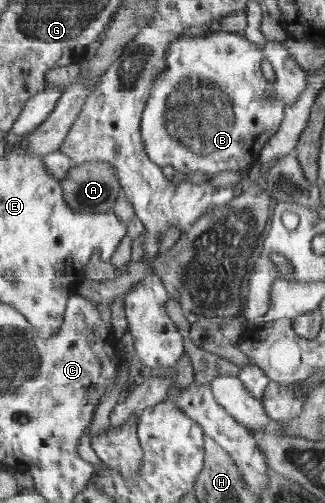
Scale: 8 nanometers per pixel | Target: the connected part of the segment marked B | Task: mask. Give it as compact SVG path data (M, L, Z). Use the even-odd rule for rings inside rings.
M227 31L208 32L205 37L197 38L196 40L177 39L169 47L166 61L166 68L155 78L152 95L149 97L144 115L142 116L141 132L149 158L161 168L172 166L174 171L177 170L183 176L197 171L203 172L205 176L209 177L217 176L221 171L235 173L235 175L239 175L241 186L243 187L247 180L247 171L251 169L253 161L257 160L257 157L258 159L260 158L260 152L264 149L264 146L277 134L277 131L280 130L281 123L284 123L285 109L288 106L294 105L296 101L300 99L301 92L305 90L305 86L309 86L308 72L304 71L295 59L291 59L291 53L285 48L283 41L266 41L263 48L259 49L257 45L247 41L243 34ZM265 59L271 64L275 75L274 79L269 79L269 77L265 75L265 71L263 71L263 61L265 61Z

